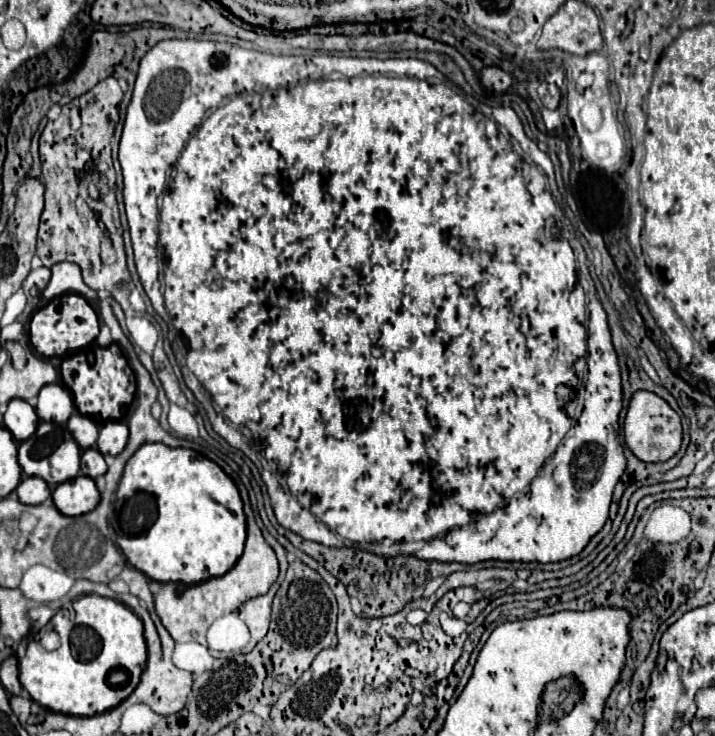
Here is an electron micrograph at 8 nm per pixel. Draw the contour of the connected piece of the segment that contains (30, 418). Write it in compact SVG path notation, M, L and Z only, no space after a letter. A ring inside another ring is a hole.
M12 399L4 413L4 425L10 429L16 441L26 441L38 427L38 415L30 403L24 399Z

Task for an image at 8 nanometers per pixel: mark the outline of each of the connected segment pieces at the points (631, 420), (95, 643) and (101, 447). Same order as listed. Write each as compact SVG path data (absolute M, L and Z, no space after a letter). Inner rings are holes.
M636 391L630 399L626 421L624 421L624 441L628 449L644 463L666 461L680 449L682 443L680 415L656 393Z
M82 595L56 611L46 625L52 625L60 635L60 647L46 651L32 639L20 661L20 683L42 707L64 715L90 717L120 705L140 683L146 667L144 623L124 603L102 595ZM90 675L94 675L94 687L82 687Z
M108 421L100 429L96 447L104 455L118 455L126 447L126 441L128 441L128 425L120 423L120 421Z

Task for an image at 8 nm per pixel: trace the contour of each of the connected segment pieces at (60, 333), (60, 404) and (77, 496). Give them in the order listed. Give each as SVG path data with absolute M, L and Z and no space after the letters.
M68 293L48 301L48 305L34 313L30 321L30 341L34 349L44 357L66 357L84 345L90 345L98 335L98 327L98 315L90 303L82 295Z
M60 383L44 385L44 389L40 389L40 393L38 393L36 411L38 411L40 419L44 419L44 421L66 423L70 419L70 415L74 413L74 401L72 401L70 391Z
M80 475L72 481L60 483L54 489L52 499L56 507L60 509L60 513L76 517L76 515L84 515L96 509L96 505L100 503L100 491L92 477Z

